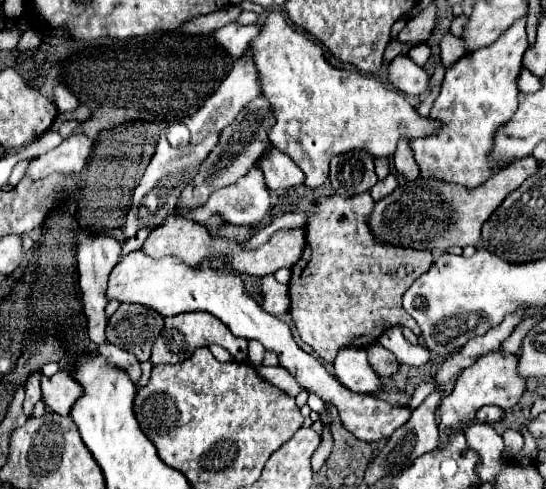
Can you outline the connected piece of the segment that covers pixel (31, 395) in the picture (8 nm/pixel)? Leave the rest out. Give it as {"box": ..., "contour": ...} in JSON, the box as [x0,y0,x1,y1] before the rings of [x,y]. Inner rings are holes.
{"box":[23,371,41,417],"contour":[[[41,371],[31,373],[27,383],[25,383],[25,403],[23,403],[23,413],[27,417],[31,417],[35,403],[41,399],[41,391],[39,391],[39,379],[41,379]]]}

